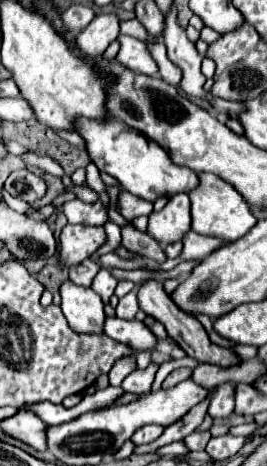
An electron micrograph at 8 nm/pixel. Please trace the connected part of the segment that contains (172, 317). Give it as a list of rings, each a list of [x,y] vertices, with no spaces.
[[[148,279],[148,281],[140,283],[136,295],[138,295],[140,309],[142,309],[146,315],[152,315],[154,319],[158,319],[158,321],[166,327],[168,335],[170,335],[190,357],[194,357],[194,359],[200,361],[200,363],[214,363],[214,365],[220,365],[220,367],[228,367],[228,365],[236,365],[236,363],[238,363],[238,357],[236,357],[230,349],[224,349],[224,347],[218,347],[218,345],[210,343],[210,339],[208,339],[208,335],[206,335],[202,323],[200,323],[196,317],[186,315],[184,311],[180,311],[180,309],[174,305],[174,301],[168,297],[168,293],[164,291],[164,287],[162,287],[160,281]]]

